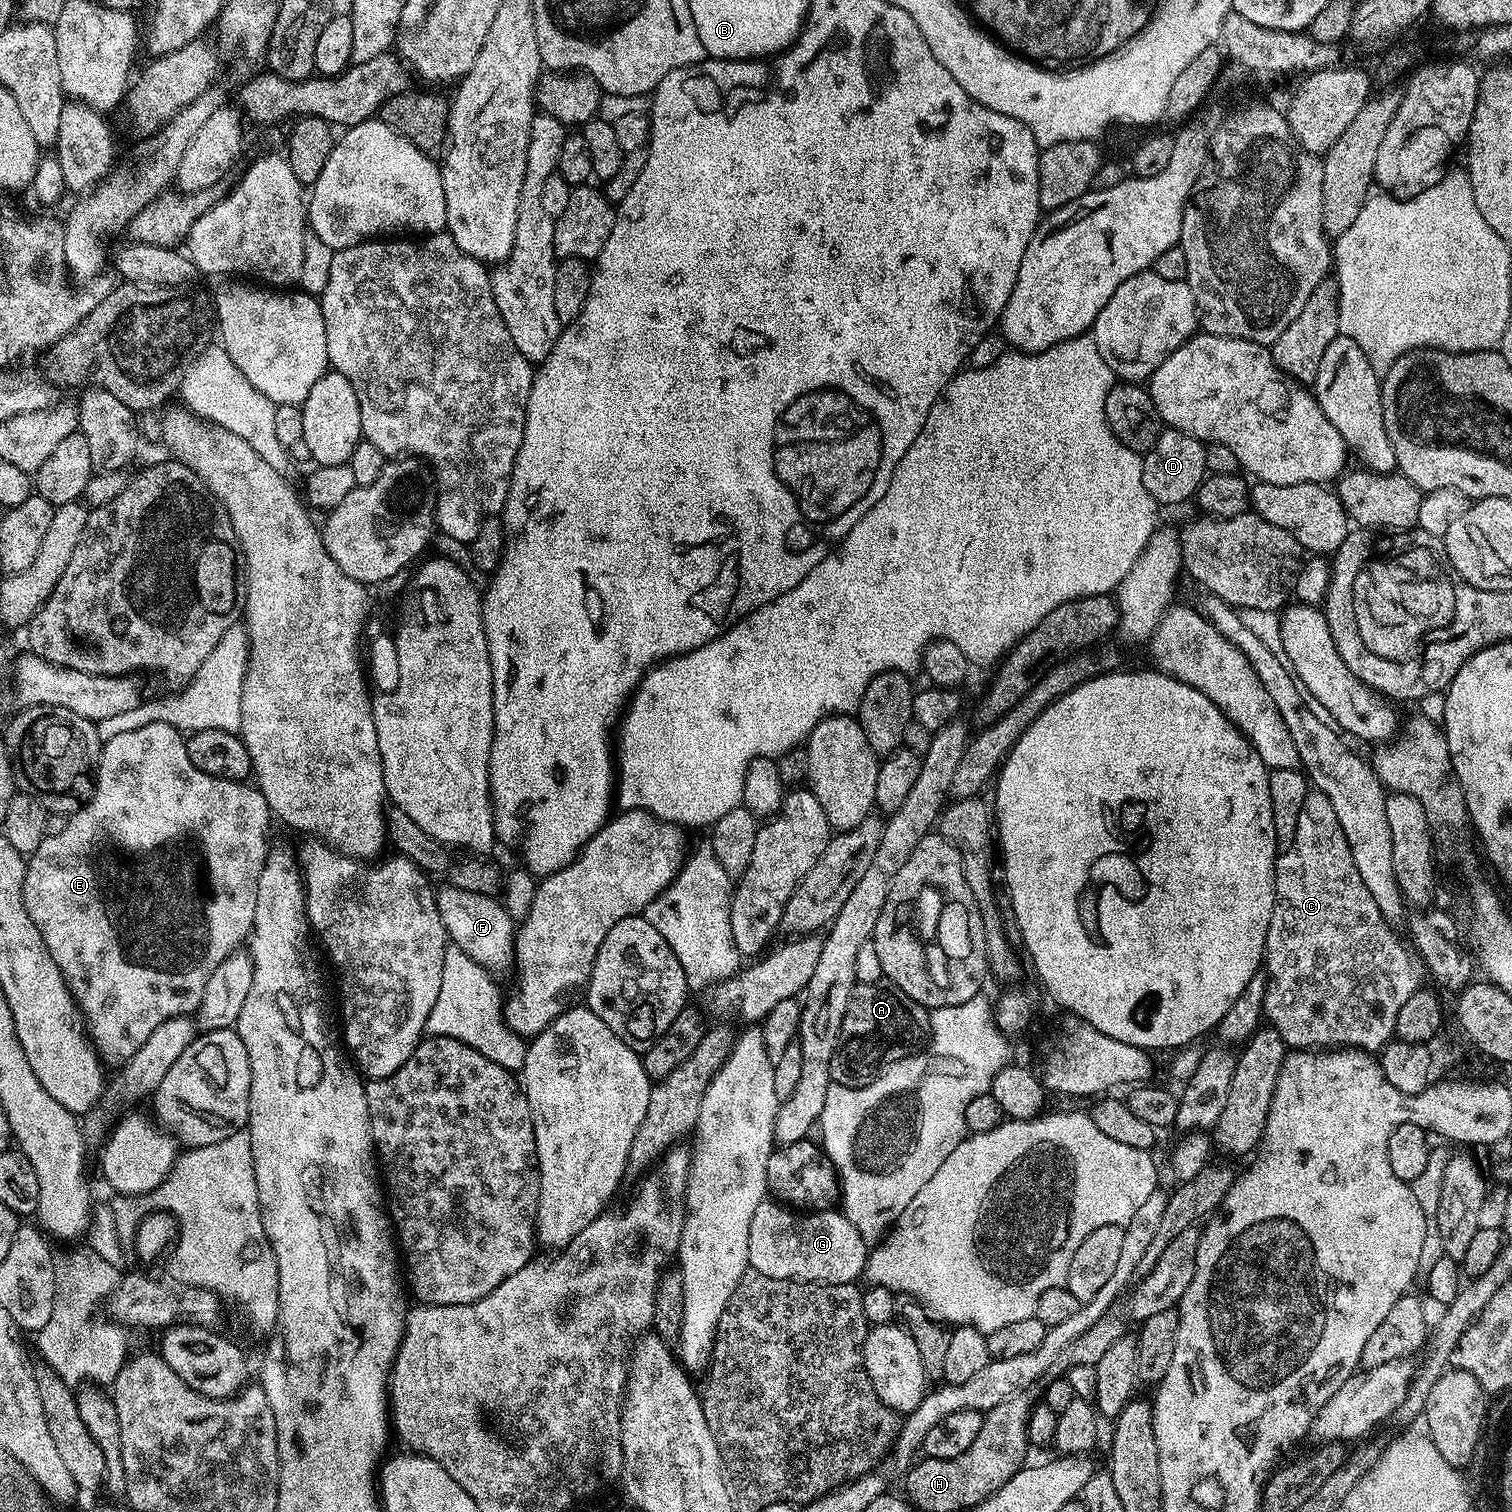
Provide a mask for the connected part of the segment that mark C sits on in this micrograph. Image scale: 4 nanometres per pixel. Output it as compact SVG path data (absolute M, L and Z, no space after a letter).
M1312 790L1308 796L1305 795L1300 802L1300 809L1296 811L1296 834L1291 837L1288 849L1279 853L1276 862L1276 901L1274 902L1274 914L1270 918L1270 930L1266 934L1266 946L1264 947L1263 971L1266 973L1265 998L1263 1015L1271 1027L1278 1030L1278 1034L1283 1038L1285 1045L1292 1050L1328 1050L1333 1046L1340 1048L1359 1048L1373 1054L1379 1053L1380 1049L1393 1039L1396 1022L1398 1020L1398 1010L1402 1008L1406 998L1414 994L1422 987L1422 964L1417 953L1395 932L1393 925L1382 914L1378 908L1370 890L1362 882L1361 874L1354 864L1351 856L1351 848L1347 844L1346 834L1343 833L1342 826L1339 825L1338 817L1334 812L1330 799L1326 794Z

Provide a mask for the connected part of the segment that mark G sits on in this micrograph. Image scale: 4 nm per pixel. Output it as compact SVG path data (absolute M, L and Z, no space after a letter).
M765 1198L754 1210L754 1218L750 1218L748 1266L751 1271L770 1278L851 1284L861 1279L869 1251L869 1245L840 1210L808 1210L797 1214L791 1207Z

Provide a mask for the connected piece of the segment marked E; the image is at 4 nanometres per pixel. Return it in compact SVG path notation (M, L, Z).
M155 720L149 724L142 725L141 728L131 726L125 727L125 732L120 732L117 736L112 736L103 741L100 749L100 762L96 766L94 773L94 787L91 796L87 797L86 803L76 812L71 813L67 817L68 820L64 824L61 832L53 831L51 834L45 835L42 843L36 848L35 852L27 857L26 867L24 870L24 905L30 914L30 918L34 922L34 926L38 926L38 930L42 934L42 942L46 942L46 950L50 950L50 958L54 958L54 962L58 966L58 970L62 970L64 981L68 984L68 989L72 992L77 1004L80 1005L80 1011L84 1013L86 1021L86 1031L92 1037L92 1042L96 1046L96 1051L100 1053L105 1061L118 1060L125 1062L131 1058L133 1054L144 1043L146 1038L150 1037L155 1029L167 1019L175 1016L183 1016L192 1014L199 1009L200 1001L203 998L203 992L206 990L208 979L214 973L215 967L227 956L239 949L245 943L246 937L251 933L252 923L254 922L254 906L258 898L258 878L262 874L262 866L266 862L270 851L270 843L268 844L268 820L270 821L270 809L266 798L260 792L260 789L248 782L239 780L223 780L221 776L211 776L202 770L198 770L198 766L194 766L194 762L190 762L190 754L188 753L188 741L185 733L179 728L175 728L172 724L167 724L161 720Z

